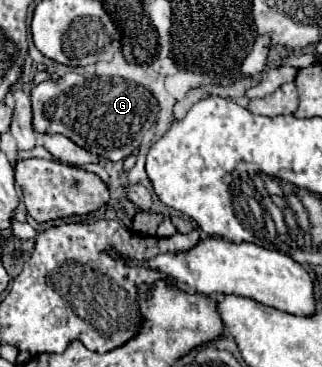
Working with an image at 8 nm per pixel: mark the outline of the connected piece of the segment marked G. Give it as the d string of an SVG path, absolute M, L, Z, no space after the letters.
M65 73L57 81L35 85L31 105L35 133L61 133L83 149L111 161L123 161L135 153L151 121L151 93L121 77L87 79L79 73Z

